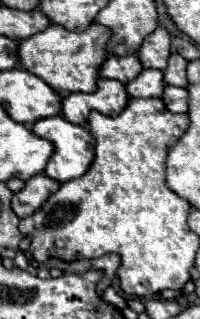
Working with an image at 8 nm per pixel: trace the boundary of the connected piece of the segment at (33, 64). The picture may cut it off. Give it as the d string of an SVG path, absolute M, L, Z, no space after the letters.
M92 23L86 31L68 31L60 25L48 25L44 31L18 41L18 63L32 75L40 77L46 85L50 85L56 93L94 93L98 69L106 59L104 45L110 39L110 31L104 25Z

